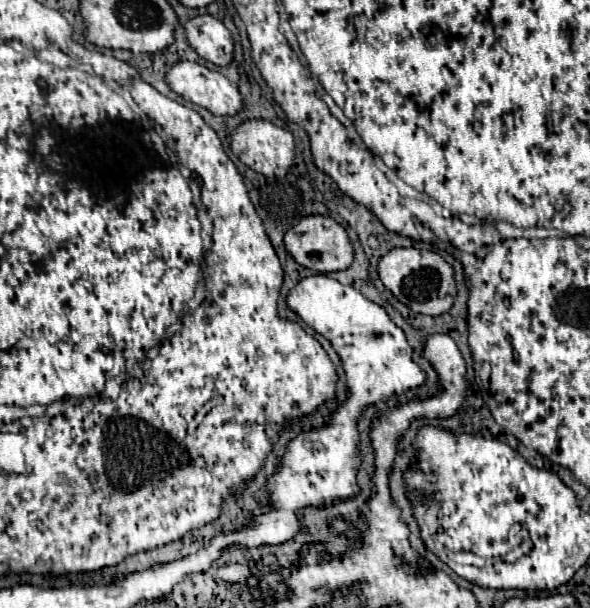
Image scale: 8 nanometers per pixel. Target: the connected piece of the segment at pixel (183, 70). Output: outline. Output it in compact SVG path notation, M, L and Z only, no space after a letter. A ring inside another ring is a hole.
M177 62L167 72L167 82L169 82L171 90L175 90L179 96L183 96L185 100L189 100L197 106L207 108L209 112L213 112L217 116L235 116L245 106L245 100L235 84L231 84L221 72L209 70L207 66L201 66L197 62Z

